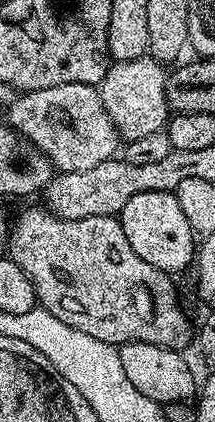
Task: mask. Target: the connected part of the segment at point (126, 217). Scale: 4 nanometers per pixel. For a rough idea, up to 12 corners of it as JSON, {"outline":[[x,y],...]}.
{"outline":[[137,192],[117,217],[133,252],[175,276],[197,236],[174,193]]}

